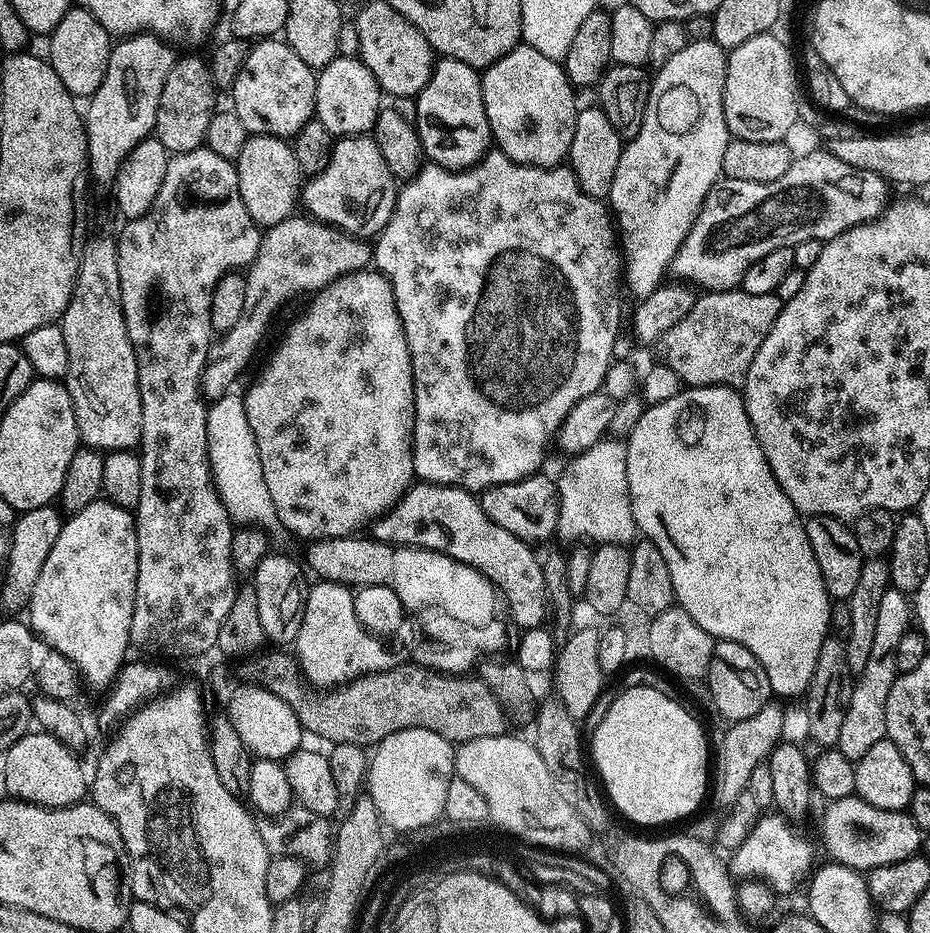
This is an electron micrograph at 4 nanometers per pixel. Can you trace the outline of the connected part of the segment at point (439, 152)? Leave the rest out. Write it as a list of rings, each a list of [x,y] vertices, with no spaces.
[[[440,58],[433,63],[430,82],[415,96],[414,121],[425,157],[444,168],[463,170],[473,168],[490,151],[493,143],[490,122],[482,98],[482,76],[466,62]]]

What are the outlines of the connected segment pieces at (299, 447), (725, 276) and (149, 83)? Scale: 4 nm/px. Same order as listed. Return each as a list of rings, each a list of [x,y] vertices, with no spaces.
[[[363,270],[346,273],[330,281],[309,300],[312,301],[305,306],[304,313],[285,330],[280,345],[273,350],[272,357],[265,362],[264,369],[257,374],[256,381],[249,386],[248,392],[243,393],[243,398],[246,406],[246,422],[250,422],[250,430],[254,430],[254,442],[258,442],[258,458],[262,458],[262,478],[266,478],[266,490],[270,490],[270,502],[274,502],[274,510],[280,519],[280,528],[301,536],[304,542],[315,542],[350,536],[367,529],[389,512],[412,487],[416,476],[412,453],[414,374],[394,290],[380,271]]]
[[[827,150],[797,155],[790,170],[786,170],[782,178],[774,178],[774,182],[738,182],[721,178],[706,194],[698,210],[698,218],[694,226],[690,226],[690,234],[686,234],[678,254],[673,258],[671,275],[676,275],[673,277],[677,281],[687,282],[697,289],[704,288],[700,290],[708,292],[735,289],[742,282],[746,270],[750,270],[750,266],[758,262],[762,254],[770,254],[770,250],[779,248],[795,248],[803,240],[827,242],[863,224],[865,220],[875,219],[889,199],[888,188],[889,185],[878,174],[854,170],[854,166],[846,166],[846,162],[834,158],[834,154]]]
[[[137,34],[113,43],[110,62],[106,66],[106,78],[102,78],[102,86],[98,86],[98,90],[87,101],[88,112],[86,108],[83,113],[84,129],[88,135],[88,169],[95,183],[97,180],[100,184],[115,185],[118,170],[122,162],[126,162],[130,150],[155,133],[162,86],[166,86],[166,74],[170,74],[178,59],[177,53],[171,50],[165,41],[151,34]]]

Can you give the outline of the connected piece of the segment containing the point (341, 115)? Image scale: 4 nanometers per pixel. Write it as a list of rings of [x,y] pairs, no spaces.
[[[337,55],[316,78],[315,119],[330,130],[333,137],[363,136],[371,133],[382,107],[380,84],[370,70],[355,56]]]

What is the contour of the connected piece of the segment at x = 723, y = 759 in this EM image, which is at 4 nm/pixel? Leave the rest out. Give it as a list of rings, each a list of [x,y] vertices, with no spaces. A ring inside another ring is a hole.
[[[770,702],[754,718],[737,720],[729,723],[724,732],[724,737],[720,740],[720,757],[714,760],[715,779],[710,784],[710,800],[716,804],[721,804],[721,809],[728,809],[742,793],[748,790],[750,774],[758,765],[765,763],[768,755],[775,750],[777,744],[781,743],[784,732],[784,712]],[[717,776],[717,780],[716,780]]]

